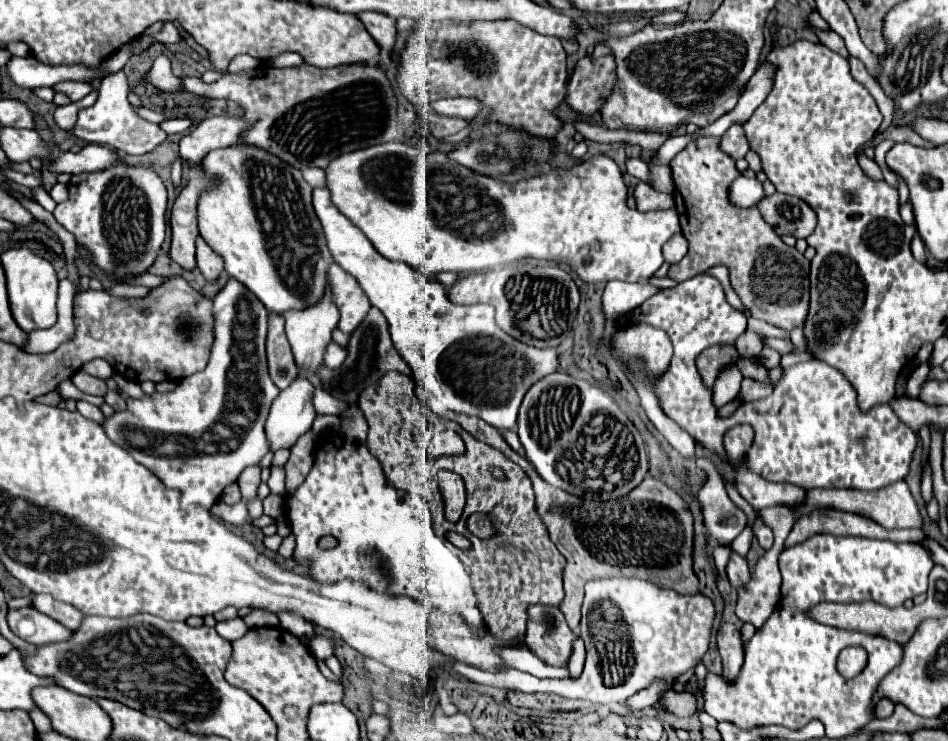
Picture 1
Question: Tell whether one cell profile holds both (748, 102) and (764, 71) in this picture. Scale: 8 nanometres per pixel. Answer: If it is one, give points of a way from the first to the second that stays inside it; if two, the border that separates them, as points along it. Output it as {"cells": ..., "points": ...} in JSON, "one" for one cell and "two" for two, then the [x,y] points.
{"cells":"one","points":[[750,98]]}

